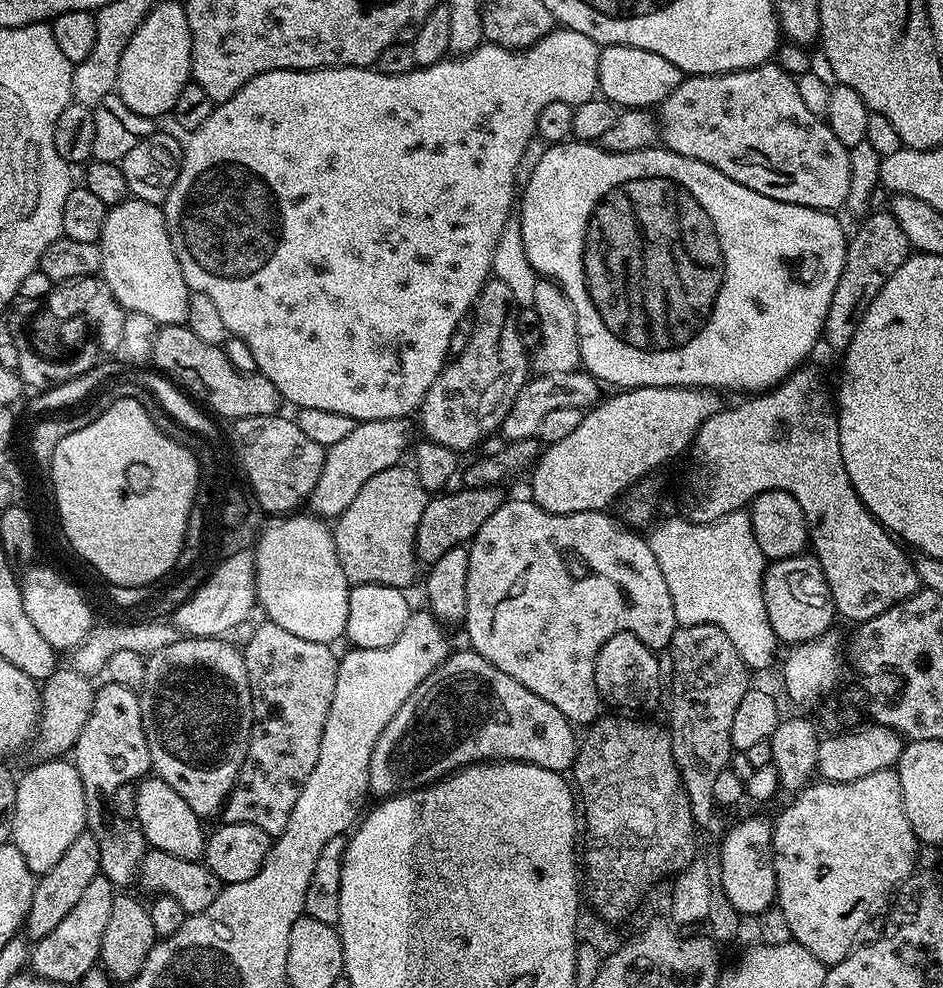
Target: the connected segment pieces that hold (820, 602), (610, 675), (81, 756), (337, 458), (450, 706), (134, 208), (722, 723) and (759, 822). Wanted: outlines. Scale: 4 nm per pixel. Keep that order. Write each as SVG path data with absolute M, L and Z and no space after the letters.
M812 554L771 561L764 570L764 601L766 618L781 645L809 644L811 640L829 635L833 631L832 623L838 620L826 574Z
M619 632L608 640L595 659L595 688L601 699L620 710L648 710L660 700L662 692L662 670L659 656L653 649L646 646L633 632Z
M107 682L101 683L95 689L96 697L92 703L92 709L90 710L90 718L86 718L86 726L82 726L82 734L78 734L76 739L76 746L74 749L74 763L78 770L78 778L82 778L82 790L86 794L86 828L87 831L94 834L94 838L98 838L98 854L100 855L100 875L105 876L107 880L114 886L121 886L120 884L128 884L137 879L138 869L144 853L146 851L146 841L142 830L133 823L132 820L124 820L116 811L112 803L114 802L114 794L118 794L118 786L123 784L132 784L133 782L139 781L141 778L149 775L152 763L150 762L150 750L146 746L146 734L142 730L142 706L140 705L140 698L137 693L130 691L126 686L118 686L117 684L109 684Z
M409 417L359 421L353 433L325 449L322 473L306 501L309 511L323 520L340 517L374 474L393 468L401 461L413 432L415 434L416 428Z
M465 650L465 652L453 651L448 659L443 660L424 679L418 686L418 690L414 690L414 694L410 694L410 698L406 698L406 702L402 702L402 710L398 710L398 714L394 714L394 718L390 718L386 730L382 730L382 734L370 754L368 790L373 797L376 795L376 798L396 796L400 792L413 792L415 788L424 788L427 784L435 784L436 781L443 780L444 777L449 776L451 772L457 772L459 768L467 768L469 764L495 762L497 760L517 760L523 764L542 766L551 772L564 774L576 763L578 732L576 736L575 731L577 732L577 729L574 727L572 721L566 718L566 714L562 714L562 710L558 710L558 706L550 706L550 702L546 702L546 698L538 698L538 694L526 690L526 686L522 686L522 682L510 678L510 674L502 674L502 670L498 670L498 666L494 666L486 658L482 658L479 654L471 650Z
M135 198L111 205L98 243L102 254L99 275L124 309L153 320L156 326L187 321L190 289L178 266L161 205Z
M698 623L677 627L668 654L672 662L668 729L675 764L692 803L692 817L703 831L705 829L719 835L726 823L720 816L719 807L713 802L713 786L722 770L729 767L734 754L730 727L743 695L751 687L750 670L735 649L734 642L717 624Z
M754 816L731 826L720 842L722 886L728 900L741 915L757 916L770 908L776 899L776 871L773 864L773 823Z

